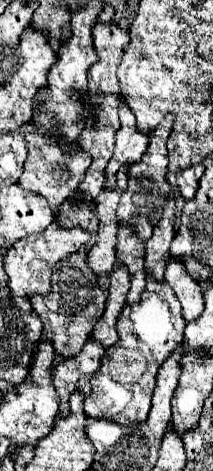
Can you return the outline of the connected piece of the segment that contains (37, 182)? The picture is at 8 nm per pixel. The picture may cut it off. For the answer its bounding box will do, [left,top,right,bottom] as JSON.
[18,130,92,216]

